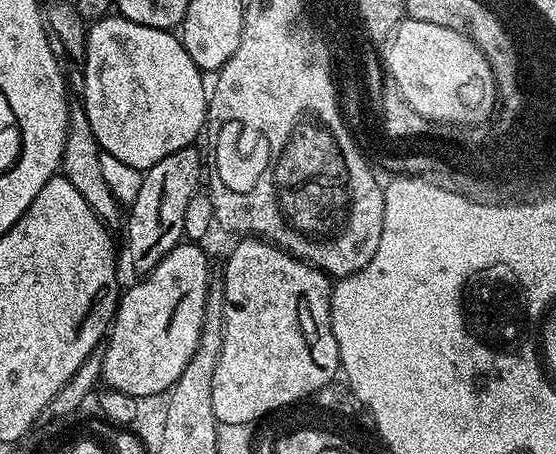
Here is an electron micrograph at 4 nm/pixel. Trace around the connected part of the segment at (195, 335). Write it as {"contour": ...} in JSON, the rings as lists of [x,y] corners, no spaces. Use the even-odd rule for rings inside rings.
{"contour":[[[195,242],[177,244],[159,262],[159,266],[144,273],[138,279],[141,280],[138,284],[120,293],[117,313],[113,316],[107,343],[104,345],[101,380],[108,387],[138,398],[157,396],[160,392],[162,395],[168,393],[173,383],[183,374],[187,362],[191,362],[191,354],[195,354],[195,346],[199,346],[199,334],[203,330],[203,310],[207,306],[207,290],[211,279],[207,256],[200,248]]]}

